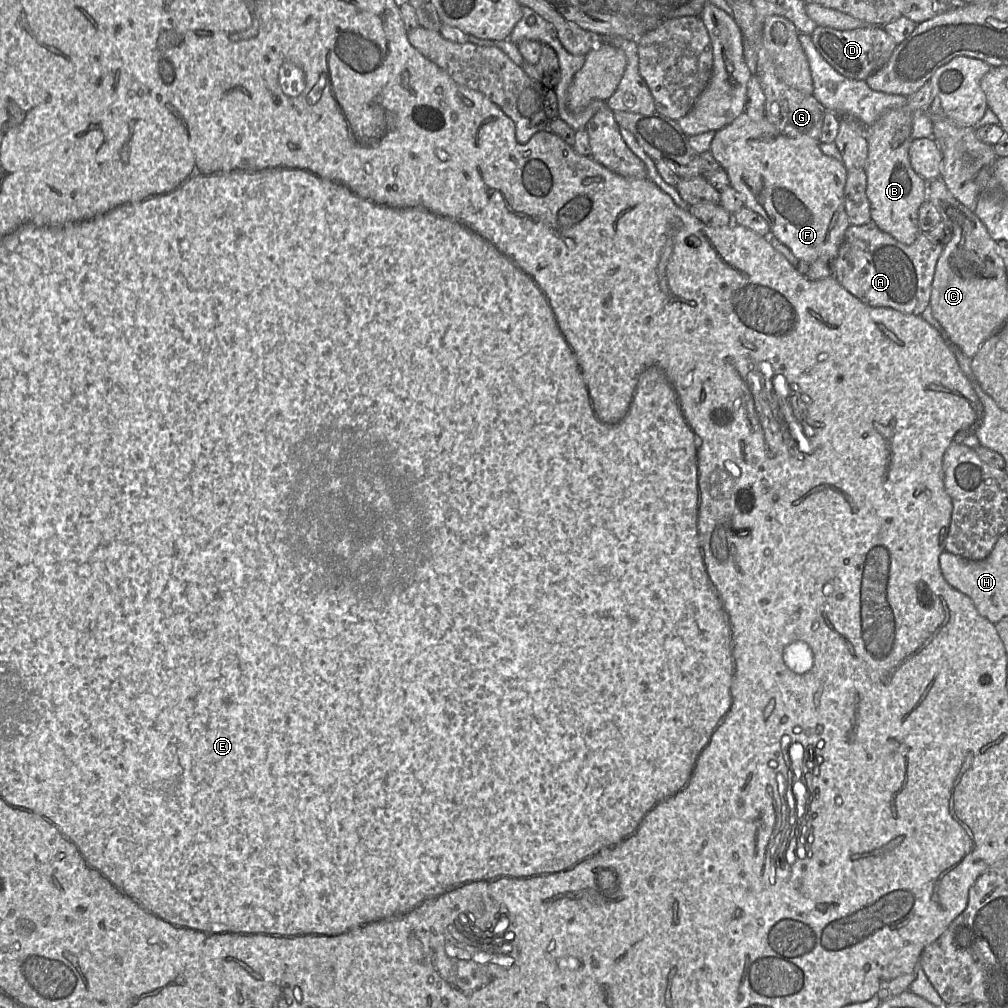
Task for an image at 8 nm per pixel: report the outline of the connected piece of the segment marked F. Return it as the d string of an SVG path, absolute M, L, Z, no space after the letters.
M743 112L730 124L715 133L710 146L710 152L727 173L730 180L730 186L744 196L745 206L760 214L768 222L771 232L770 237L776 237L786 245L797 258L808 263L812 263L818 258L834 259L838 254L841 243L843 242L845 232L850 226L844 204L844 187L847 180L848 170L842 162L825 155L821 151L819 144L820 141L810 138L797 139L788 137L770 123L766 117L762 120L754 120Z

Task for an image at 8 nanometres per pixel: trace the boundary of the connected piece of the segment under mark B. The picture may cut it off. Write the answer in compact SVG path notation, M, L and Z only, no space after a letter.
M928 81L918 92L908 97L905 106L885 112L872 126L865 128L868 160L865 167L866 195L870 202L871 221L897 241L911 245L920 233L918 211L927 200L927 182L910 164L909 149L913 141L914 118L928 112L932 85Z

